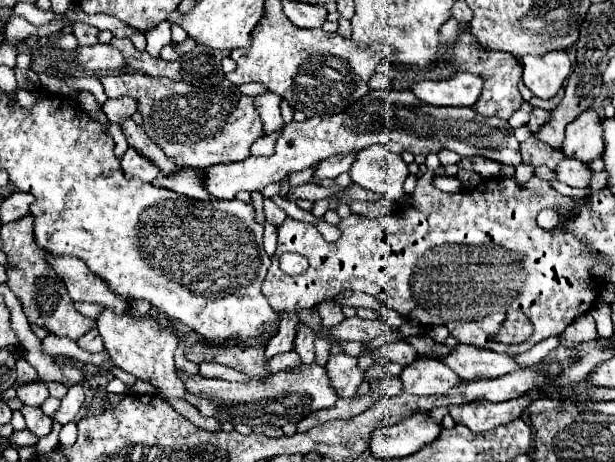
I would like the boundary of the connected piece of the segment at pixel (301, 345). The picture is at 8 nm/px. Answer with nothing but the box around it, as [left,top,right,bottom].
[294,321,316,363]

